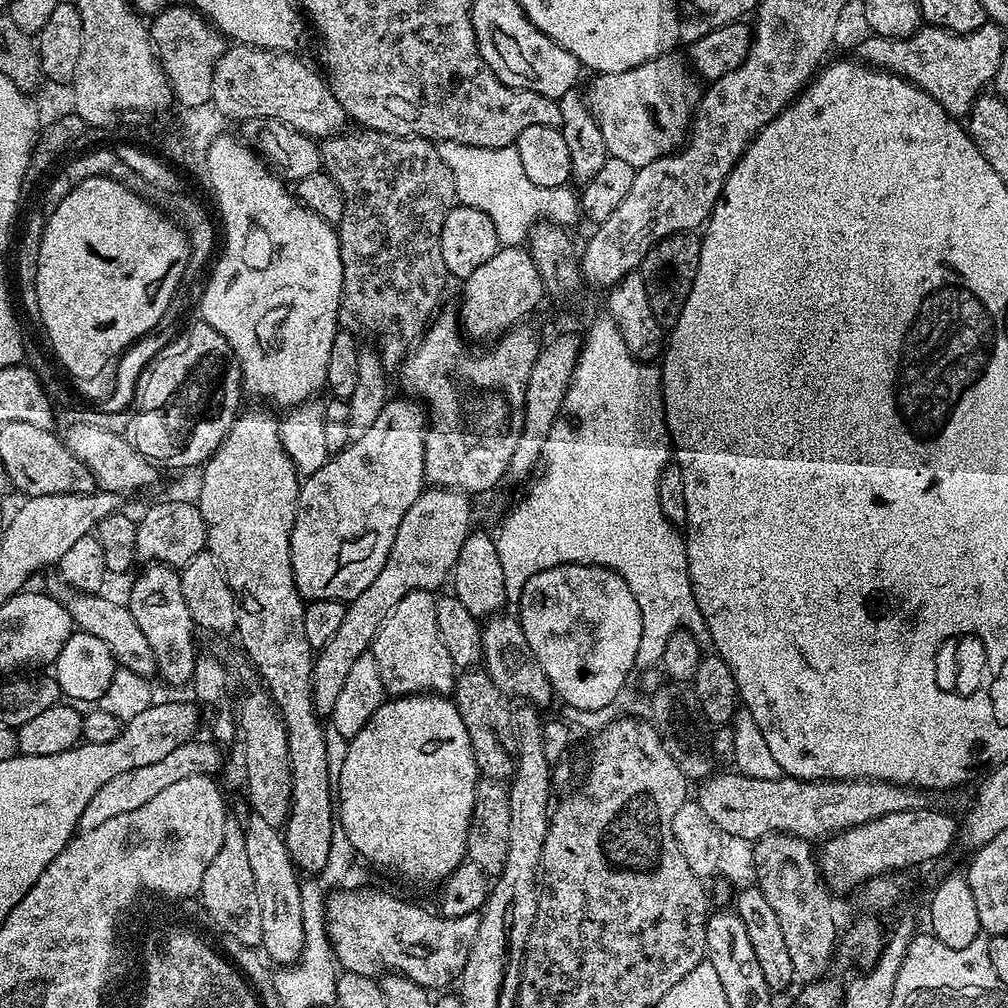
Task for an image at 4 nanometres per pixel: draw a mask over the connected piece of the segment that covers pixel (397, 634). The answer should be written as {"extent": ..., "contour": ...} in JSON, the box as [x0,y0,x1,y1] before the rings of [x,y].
{"extent":[370,592,458,697],"contour":[[[430,592],[406,594],[372,640],[370,655],[378,662],[378,674],[389,697],[448,694],[456,687],[458,669],[438,630],[436,601],[437,597]]]}

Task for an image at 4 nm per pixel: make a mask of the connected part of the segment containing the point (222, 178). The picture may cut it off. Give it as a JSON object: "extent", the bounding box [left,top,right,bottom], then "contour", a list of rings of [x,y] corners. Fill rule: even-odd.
{"extent":[200,134,342,410],"contour":[[[221,134],[214,138],[209,148],[206,161],[206,180],[212,183],[212,192],[216,195],[216,204],[220,207],[220,220],[224,223],[222,228],[222,244],[224,240],[224,253],[215,257],[211,265],[212,277],[200,296],[200,316],[203,323],[214,326],[230,342],[234,354],[240,360],[240,375],[242,388],[245,393],[253,392],[256,396],[265,396],[272,404],[281,404],[281,409],[287,410],[303,404],[304,401],[313,399],[319,388],[326,385],[326,362],[330,359],[330,345],[338,331],[338,310],[340,309],[340,295],[342,294],[342,254],[340,253],[340,238],[337,229],[327,224],[314,210],[304,207],[290,191],[289,185],[281,180],[271,167],[247,143],[241,142],[235,135]]]}

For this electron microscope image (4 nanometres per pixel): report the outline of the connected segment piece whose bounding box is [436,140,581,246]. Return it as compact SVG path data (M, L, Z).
M442 140L436 144L438 154L454 174L456 199L474 210L482 210L492 222L501 245L520 246L527 241L528 232L540 220L551 220L553 224L572 226L576 216L581 215L580 202L571 187L543 188L534 186L526 178L526 169L518 159L514 146L506 148L479 148L459 144L453 140Z

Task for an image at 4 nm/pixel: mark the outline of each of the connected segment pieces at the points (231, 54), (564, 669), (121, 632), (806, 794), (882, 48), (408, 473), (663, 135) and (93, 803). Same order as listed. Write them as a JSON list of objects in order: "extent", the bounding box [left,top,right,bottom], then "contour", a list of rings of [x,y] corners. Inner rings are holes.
[{"extent":[211,42,346,138],"contour":[[[239,42],[225,47],[214,70],[211,99],[214,106],[236,122],[265,116],[313,138],[335,136],[346,124],[344,108],[336,101],[329,81],[298,57],[291,52],[255,48],[252,44]]]},{"extent":[518,564,642,712],"contour":[[[559,564],[550,570],[542,570],[526,582],[518,601],[518,619],[522,630],[526,634],[526,642],[530,642],[530,650],[538,658],[546,678],[552,683],[553,693],[560,696],[572,708],[577,708],[580,712],[596,712],[599,708],[604,708],[620,691],[624,688],[624,683],[628,680],[628,675],[634,672],[636,668],[636,659],[638,658],[638,642],[642,642],[642,610],[638,610],[638,602],[634,602],[634,594],[630,594],[630,586],[614,570],[603,568],[597,564]]]},{"extent":[46,574,157,677],"contour":[[[52,574],[52,577],[49,578],[46,591],[59,604],[66,606],[73,625],[79,631],[92,634],[106,642],[123,667],[146,677],[151,677],[157,671],[154,650],[150,648],[150,642],[146,642],[146,634],[142,634],[138,622],[134,622],[134,614],[130,614],[127,603],[120,601],[119,604],[118,601],[104,596],[105,594],[78,592],[74,588],[68,587],[56,574]]]},{"extent":[694,770,930,842],"contour":[[[729,770],[708,776],[699,785],[700,793],[694,799],[702,806],[702,811],[718,826],[725,837],[737,836],[740,840],[755,842],[771,832],[789,832],[792,836],[801,836],[809,842],[819,841],[845,832],[847,828],[857,828],[866,822],[874,822],[886,814],[894,814],[902,810],[926,808],[930,804],[930,796],[923,788],[914,788],[906,784],[891,784],[885,780],[795,780],[793,776],[781,776],[776,780],[743,776],[741,772]]]},{"extent":[855,22,1006,118],"contour":[[[991,22],[983,24],[977,32],[970,34],[921,26],[910,38],[865,35],[866,38],[857,46],[855,55],[865,65],[893,72],[895,76],[909,80],[914,86],[930,94],[930,98],[934,98],[934,102],[938,102],[942,110],[946,110],[951,116],[964,118],[996,76],[998,62],[1002,62],[1002,54],[1006,51],[1004,36],[1005,29]]]},{"extent":[290,399,428,601],"contour":[[[389,399],[382,406],[382,414],[374,418],[374,426],[363,429],[360,436],[351,441],[347,448],[341,448],[329,455],[328,461],[314,474],[310,474],[300,485],[300,501],[296,507],[294,530],[290,534],[290,562],[296,588],[305,601],[343,600],[358,598],[374,578],[378,570],[386,566],[390,546],[394,546],[394,534],[406,510],[414,506],[420,493],[426,487],[424,478],[424,455],[428,417],[419,399]]]},{"extent":[586,54,702,169],"contour":[[[665,54],[630,70],[601,72],[591,77],[586,99],[600,124],[609,156],[622,158],[622,162],[630,162],[638,169],[668,156],[685,143],[702,88],[689,65],[678,57]]]},{"extent":[79,738,221,831],"contour":[[[193,738],[186,741],[150,766],[138,766],[134,770],[126,770],[126,774],[117,774],[115,778],[110,778],[110,782],[106,782],[106,786],[101,786],[98,794],[90,798],[86,810],[82,810],[79,831],[95,830],[105,822],[110,822],[110,818],[118,818],[118,814],[130,814],[130,810],[138,810],[138,806],[146,806],[146,802],[154,798],[154,794],[162,794],[166,786],[174,786],[174,782],[182,782],[182,778],[216,774],[220,768],[221,745],[208,738],[200,739]]]}]

